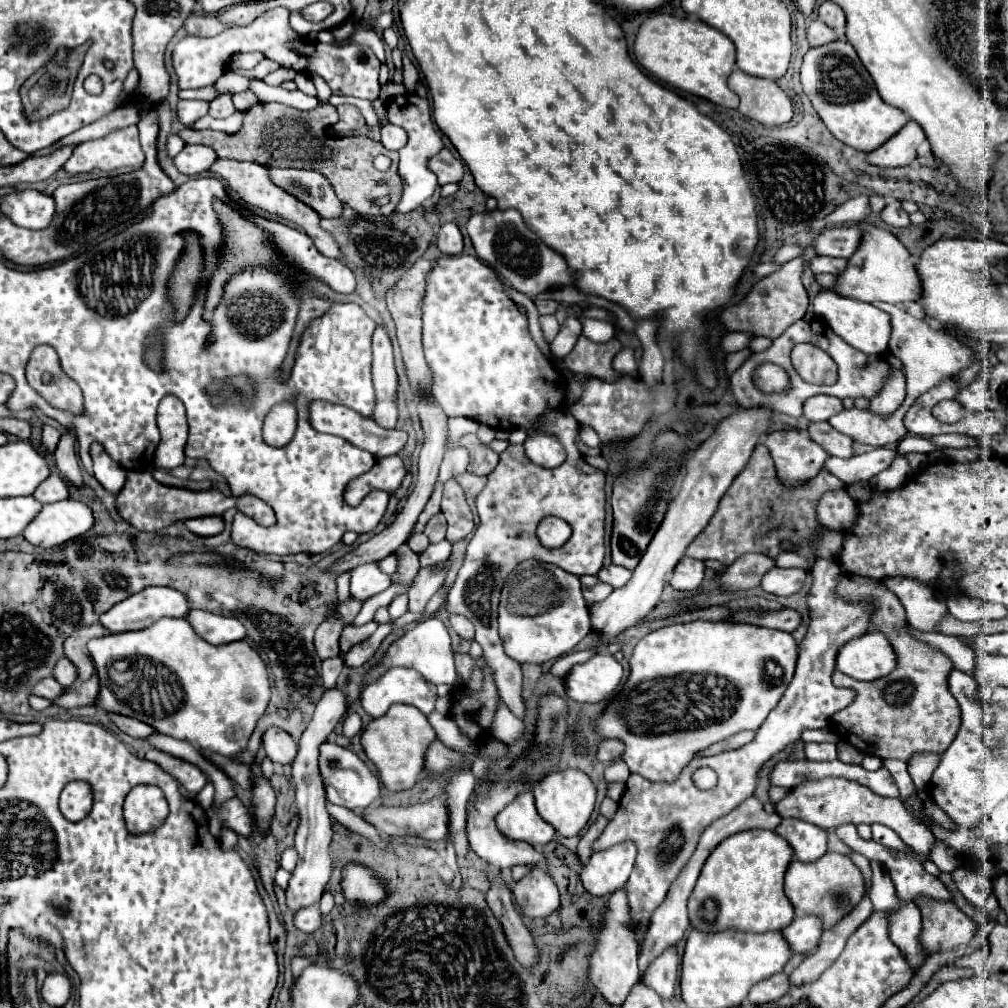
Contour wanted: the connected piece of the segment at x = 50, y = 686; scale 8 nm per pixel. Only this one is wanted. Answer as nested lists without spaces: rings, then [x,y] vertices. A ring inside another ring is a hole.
[[[50,677],[50,679],[42,679],[42,683],[38,683],[38,687],[34,687],[32,693],[46,699],[56,699],[58,695],[64,693],[64,687],[54,677]]]

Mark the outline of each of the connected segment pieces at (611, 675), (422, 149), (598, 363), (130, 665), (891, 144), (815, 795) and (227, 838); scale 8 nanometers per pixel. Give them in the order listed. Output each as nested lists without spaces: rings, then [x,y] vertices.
[[[596,653],[592,659],[588,659],[586,663],[574,665],[566,677],[566,695],[578,703],[600,703],[602,699],[606,699],[608,695],[612,695],[616,691],[616,687],[620,685],[624,677],[624,669],[622,665],[608,653]]]
[[[400,95],[400,97],[392,99],[388,105],[388,119],[390,119],[390,123],[400,125],[408,133],[408,143],[404,149],[400,149],[398,175],[402,179],[402,197],[396,205],[398,213],[406,213],[406,211],[418,209],[426,199],[430,199],[434,195],[438,181],[434,179],[434,173],[426,167],[426,163],[428,163],[430,155],[436,155],[440,149],[444,149],[444,143],[434,127],[428,101],[418,95]]]
[[[582,335],[574,351],[564,359],[564,363],[576,375],[578,373],[594,375],[614,383],[622,377],[612,369],[612,359],[620,349],[622,349],[622,343],[618,339],[610,339],[608,343],[594,343]]]
[[[162,617],[140,631],[92,639],[88,651],[100,677],[100,709],[140,719],[202,751],[238,755],[270,703],[270,677],[262,657],[246,641],[210,645],[184,617]]]
[[[908,121],[892,139],[888,139],[882,147],[868,153],[866,161],[876,167],[906,167],[916,159],[918,145],[926,139],[918,123]]]
[[[842,777],[804,779],[798,787],[790,789],[782,801],[776,803],[776,813],[780,817],[796,817],[796,819],[814,823],[822,829],[836,829],[838,825],[847,823],[853,823],[856,826],[880,823],[894,829],[898,833],[898,837],[924,859],[930,857],[930,853],[936,845],[936,837],[932,835],[932,831],[924,823],[920,823],[916,817],[912,817],[898,799],[874,795],[868,787],[854,783],[850,779],[842,779]]]
[[[224,829],[222,835],[220,835],[220,847],[222,847],[224,851],[230,851],[230,849],[234,849],[236,845],[238,845],[238,835],[236,835],[234,831],[230,831],[230,829]]]

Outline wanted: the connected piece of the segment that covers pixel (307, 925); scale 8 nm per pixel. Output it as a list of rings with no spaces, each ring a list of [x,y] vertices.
[[[314,905],[314,907],[306,907],[306,909],[298,911],[298,913],[294,915],[294,923],[296,923],[296,927],[298,927],[300,931],[304,931],[304,933],[314,933],[314,931],[318,931],[320,925],[322,925],[320,907]]]

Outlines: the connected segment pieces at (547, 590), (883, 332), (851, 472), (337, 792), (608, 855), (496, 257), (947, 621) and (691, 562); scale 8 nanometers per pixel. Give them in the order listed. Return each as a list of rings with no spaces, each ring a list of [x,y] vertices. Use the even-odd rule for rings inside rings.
[[[536,559],[518,563],[506,577],[500,595],[498,623],[506,653],[518,663],[536,665],[570,653],[592,629],[578,575],[566,573],[552,563],[538,563]]]
[[[824,289],[816,295],[812,309],[816,315],[822,315],[824,321],[828,323],[828,327],[842,337],[848,345],[852,345],[854,349],[866,353],[866,355],[882,355],[888,351],[888,339],[890,339],[890,315],[880,311],[874,305],[862,303],[862,301],[852,301],[848,297],[838,297],[832,295],[832,291]]]
[[[882,447],[850,459],[828,457],[824,463],[824,469],[836,475],[844,485],[850,485],[858,481],[870,481],[874,475],[884,471],[894,457],[896,457],[896,451],[892,447]]]
[[[324,743],[320,751],[320,771],[326,783],[326,799],[334,805],[342,805],[352,811],[362,811],[372,805],[380,795],[380,779],[368,769],[368,765],[350,749],[336,743]]]
[[[620,843],[590,857],[582,869],[582,883],[590,895],[610,895],[622,889],[636,859],[634,843]]]
[[[494,209],[476,213],[470,217],[466,229],[478,257],[490,267],[494,267],[494,271],[502,277],[504,283],[512,285],[516,291],[528,297],[548,291],[550,287],[576,283],[576,275],[570,271],[566,259],[558,251],[546,247],[546,243],[538,239],[534,231],[528,229],[528,225],[516,209]]]
[[[944,615],[942,621],[936,625],[936,629],[944,635],[962,635],[962,637],[970,637],[970,635],[978,635],[982,633],[982,627],[986,627],[984,623],[964,623],[954,619],[952,615]]]
[[[682,559],[674,573],[672,573],[672,579],[670,579],[670,585],[678,591],[694,591],[700,587],[702,579],[704,579],[704,561],[698,561],[698,559]]]

